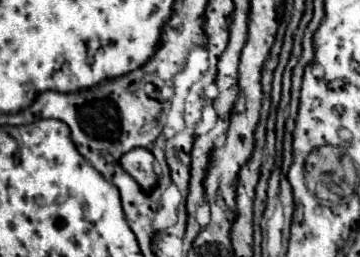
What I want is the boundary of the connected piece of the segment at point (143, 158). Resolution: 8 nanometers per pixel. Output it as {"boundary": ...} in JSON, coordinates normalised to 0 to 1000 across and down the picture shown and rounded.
{"boundary":[[[364,580],[347,603],[336,603],[331,642],[375,696],[386,704],[386,720],[397,720],[397,735],[419,743],[419,720],[431,720],[436,681],[425,665],[425,611],[419,595],[408,595],[403,580]]]}

